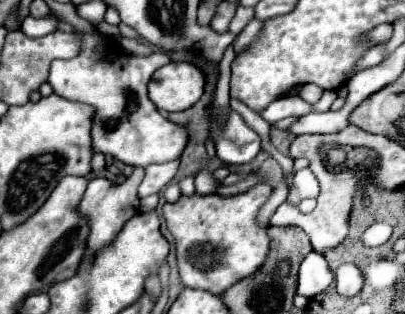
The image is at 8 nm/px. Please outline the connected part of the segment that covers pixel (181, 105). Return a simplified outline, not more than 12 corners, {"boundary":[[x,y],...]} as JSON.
{"boundary":[[169,63],[149,81],[163,111],[185,111],[203,95],[203,73]]}

